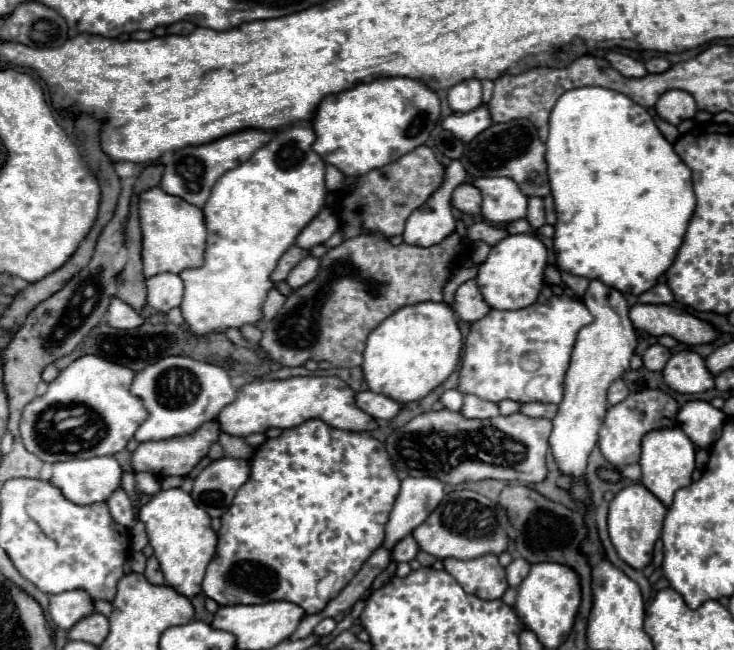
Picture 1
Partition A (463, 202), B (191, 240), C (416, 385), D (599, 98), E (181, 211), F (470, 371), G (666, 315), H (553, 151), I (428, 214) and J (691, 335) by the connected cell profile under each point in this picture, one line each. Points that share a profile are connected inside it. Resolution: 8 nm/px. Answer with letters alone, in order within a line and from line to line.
A
B E
C
D H
F
G J
I

